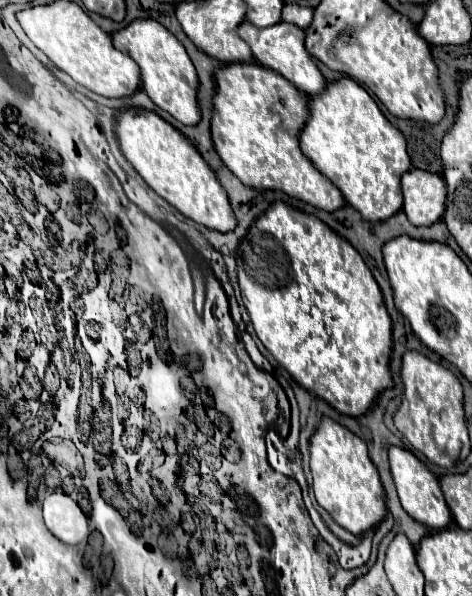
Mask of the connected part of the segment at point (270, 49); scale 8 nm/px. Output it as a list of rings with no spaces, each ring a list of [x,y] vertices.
[[[243,21],[237,29],[239,37],[251,47],[253,51],[253,57],[267,69],[273,69],[277,71],[279,75],[283,75],[289,83],[293,83],[299,91],[303,91],[305,95],[317,95],[325,89],[325,79],[321,75],[321,71],[317,69],[315,61],[309,57],[309,53],[305,51],[305,31],[299,29],[297,25],[291,25],[291,23],[285,23],[285,21],[279,21],[271,27],[265,27],[265,29],[259,29],[259,27],[253,27],[249,21]]]

